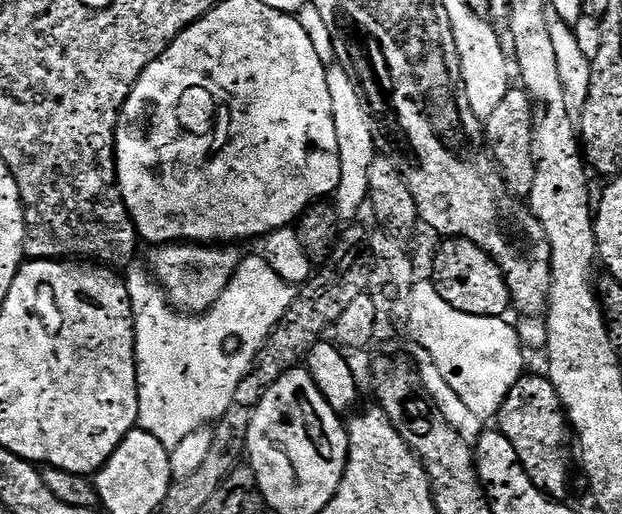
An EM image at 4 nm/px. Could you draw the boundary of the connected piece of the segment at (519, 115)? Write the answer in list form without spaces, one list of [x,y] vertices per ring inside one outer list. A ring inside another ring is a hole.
[[[521,86],[510,87],[509,93],[499,102],[498,108],[491,113],[491,118],[484,121],[483,133],[497,169],[501,172],[505,185],[518,198],[528,198],[535,182],[536,163],[534,160],[534,102]]]

